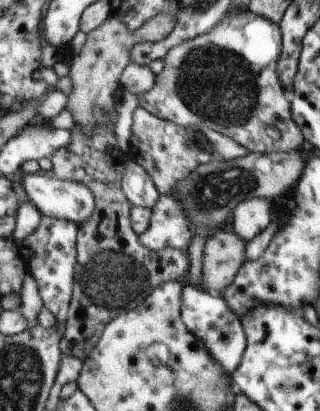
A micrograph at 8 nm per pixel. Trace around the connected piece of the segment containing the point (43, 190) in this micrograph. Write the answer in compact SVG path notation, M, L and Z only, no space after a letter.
M36 172L36 173L20 173L17 175L24 190L28 196L28 200L38 208L41 216L48 218L62 218L77 223L79 226L94 212L95 200L92 191L86 188L84 184L70 182L70 180L60 180L52 173Z

